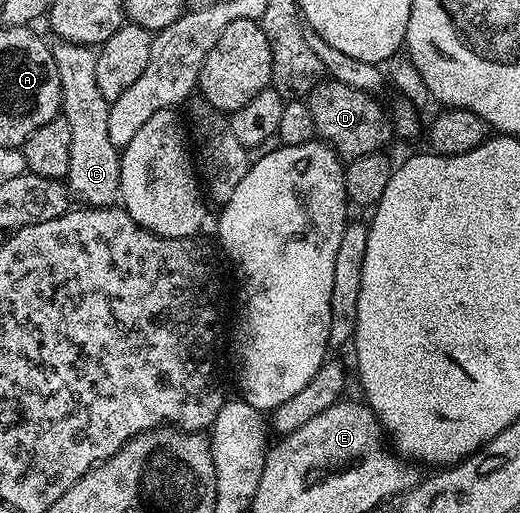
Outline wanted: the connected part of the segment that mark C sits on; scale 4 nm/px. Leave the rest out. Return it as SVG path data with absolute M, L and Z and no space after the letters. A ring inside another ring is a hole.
M58 40L52 46L55 67L59 67L61 84L61 113L71 126L71 167L67 184L69 192L85 207L113 207L121 195L121 154L111 143L107 131L110 102L99 91L95 79L96 52L90 46Z

